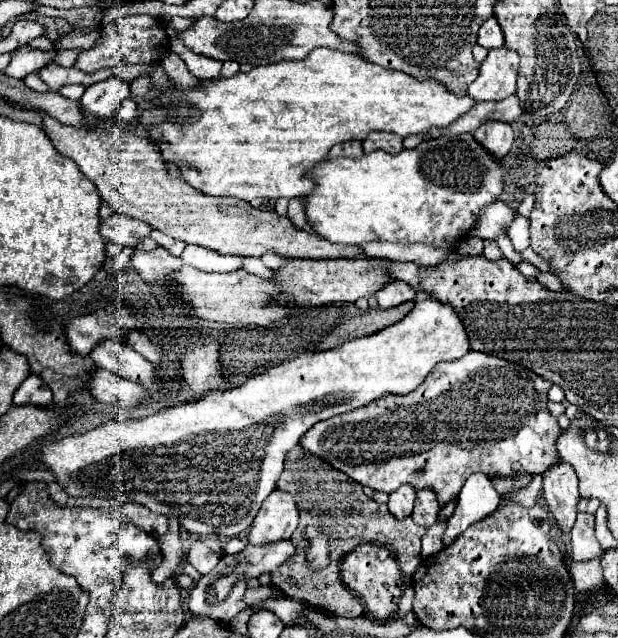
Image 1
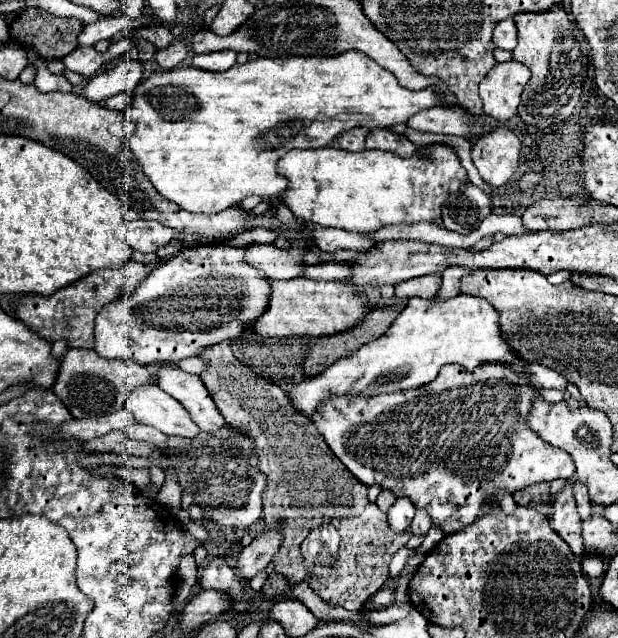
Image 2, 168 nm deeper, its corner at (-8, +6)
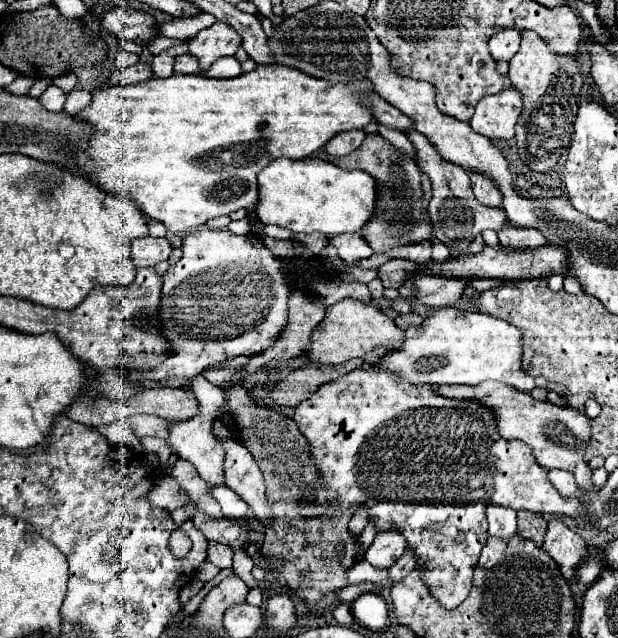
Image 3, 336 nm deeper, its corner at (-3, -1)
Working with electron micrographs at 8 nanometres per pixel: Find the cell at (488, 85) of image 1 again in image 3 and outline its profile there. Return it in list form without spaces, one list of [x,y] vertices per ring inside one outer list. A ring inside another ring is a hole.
[[[506,89],[496,95],[484,97],[476,105],[476,113],[470,119],[470,125],[476,133],[496,141],[512,139],[516,121],[522,113],[522,93],[516,89]]]

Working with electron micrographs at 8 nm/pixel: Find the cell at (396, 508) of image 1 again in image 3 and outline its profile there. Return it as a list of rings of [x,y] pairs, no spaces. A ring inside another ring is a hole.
[[[384,531],[376,535],[364,557],[376,569],[388,569],[398,557],[402,557],[402,551],[406,551],[404,535],[398,531]]]

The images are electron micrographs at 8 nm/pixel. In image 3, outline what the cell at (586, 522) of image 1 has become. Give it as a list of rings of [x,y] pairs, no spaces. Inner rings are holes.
[[[558,469],[548,471],[548,481],[564,497],[574,497],[576,491],[578,491],[578,485],[576,485],[574,475],[572,473],[566,473],[566,471],[558,471]]]

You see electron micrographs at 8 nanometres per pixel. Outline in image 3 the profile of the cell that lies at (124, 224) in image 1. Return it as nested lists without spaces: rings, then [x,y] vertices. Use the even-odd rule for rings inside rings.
[[[142,237],[132,243],[132,261],[136,267],[156,267],[172,255],[172,243],[168,239]]]

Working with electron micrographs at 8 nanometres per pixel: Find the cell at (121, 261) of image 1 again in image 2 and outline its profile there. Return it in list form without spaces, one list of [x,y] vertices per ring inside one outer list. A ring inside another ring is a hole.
[[[130,260],[118,269],[91,272],[87,278],[81,278],[79,282],[73,282],[71,286],[65,286],[51,296],[27,296],[17,304],[15,312],[27,326],[31,326],[49,342],[65,338],[69,342],[69,348],[93,348],[93,320],[99,310],[111,300],[123,298],[127,296],[127,292],[131,294],[145,276],[147,270],[143,268],[143,264]]]

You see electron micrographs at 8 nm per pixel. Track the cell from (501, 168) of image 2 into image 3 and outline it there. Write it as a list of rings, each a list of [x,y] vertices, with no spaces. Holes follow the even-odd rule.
[[[470,173],[470,181],[472,181],[474,197],[482,205],[486,205],[486,207],[502,207],[502,195],[488,177],[484,177],[482,173]]]

